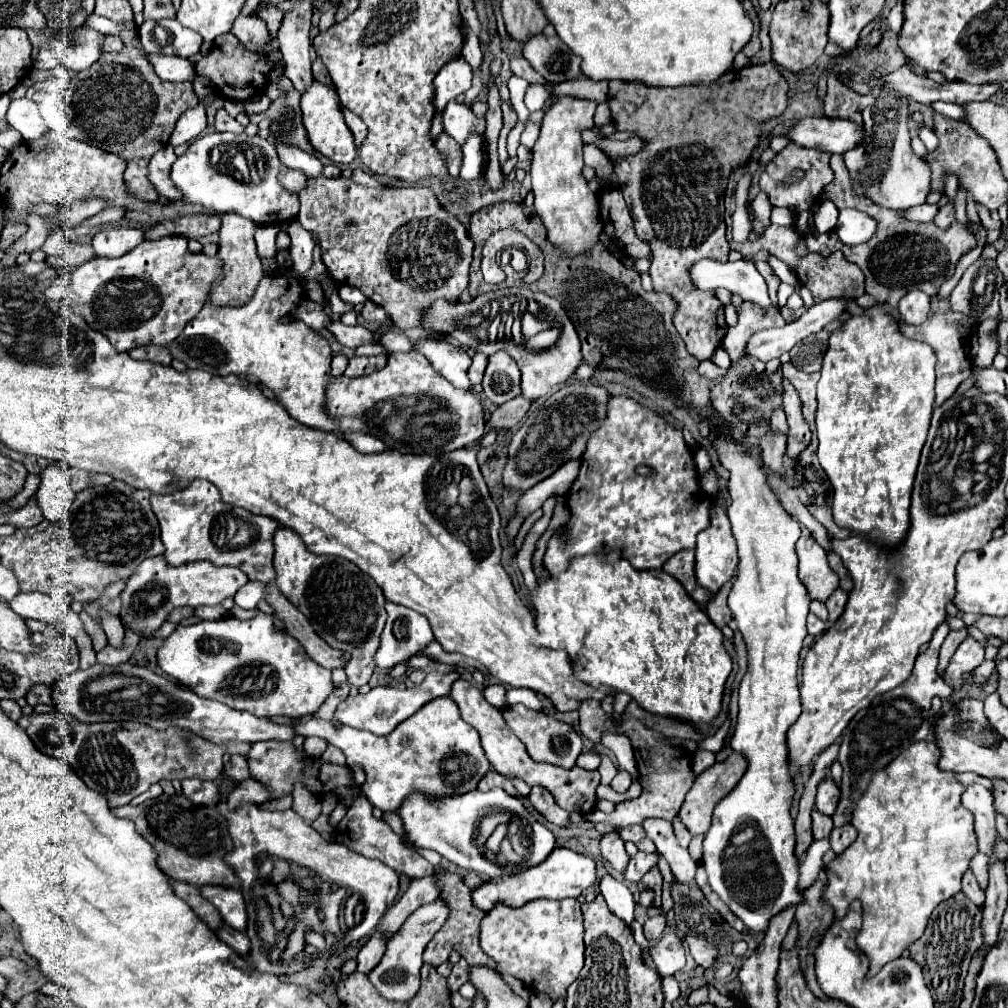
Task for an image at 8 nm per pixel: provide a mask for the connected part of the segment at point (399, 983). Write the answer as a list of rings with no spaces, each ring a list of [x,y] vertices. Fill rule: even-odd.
[[[435,900],[427,906],[421,906],[419,910],[415,910],[405,922],[403,926],[397,930],[397,934],[393,934],[393,938],[387,944],[387,952],[381,958],[381,962],[367,974],[369,982],[379,990],[379,994],[387,1000],[411,1000],[417,990],[419,990],[419,970],[423,966],[423,950],[425,946],[431,942],[431,938],[435,936],[435,932],[443,926],[445,918],[447,918],[449,908],[441,902]]]

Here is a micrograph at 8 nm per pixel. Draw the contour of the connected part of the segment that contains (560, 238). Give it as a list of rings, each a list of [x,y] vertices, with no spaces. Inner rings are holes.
[[[555,98],[541,120],[541,134],[533,146],[531,180],[535,194],[535,212],[547,228],[549,242],[557,244],[565,254],[585,254],[593,242],[599,242],[603,230],[599,218],[597,196],[589,190],[581,174],[583,168],[583,140],[581,132],[593,128],[593,114],[597,104],[581,98]]]

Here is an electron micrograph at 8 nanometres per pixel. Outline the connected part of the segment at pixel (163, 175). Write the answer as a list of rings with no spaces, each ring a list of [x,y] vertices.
[[[167,144],[149,162],[149,180],[157,188],[159,196],[163,196],[167,200],[181,200],[181,190],[169,178],[169,172],[171,172],[171,166],[175,160],[177,160],[177,156],[173,152],[173,146]]]

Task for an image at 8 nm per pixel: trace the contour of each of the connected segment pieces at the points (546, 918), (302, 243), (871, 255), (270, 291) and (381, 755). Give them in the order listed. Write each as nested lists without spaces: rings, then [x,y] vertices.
[[[573,898],[561,902],[533,900],[517,910],[497,906],[481,922],[481,948],[497,962],[499,974],[511,974],[527,988],[557,1000],[579,976],[585,960],[581,906]]]
[[[297,218],[285,220],[281,224],[281,230],[285,230],[291,236],[289,252],[291,252],[291,258],[293,258],[293,272],[309,270],[311,264],[313,264],[313,248],[315,248],[313,236],[305,228],[301,228]]]
[[[831,156],[831,168],[835,170],[835,182],[823,188],[821,200],[833,200],[837,208],[857,208],[865,214],[873,214],[873,220],[877,222],[877,232],[871,240],[859,246],[845,246],[835,234],[813,234],[813,238],[809,240],[809,250],[821,256],[829,256],[835,250],[841,250],[845,260],[857,264],[865,274],[865,292],[871,294],[875,302],[897,308],[899,300],[913,288],[925,292],[927,296],[933,296],[943,280],[953,276],[957,260],[969,248],[975,248],[973,236],[961,222],[953,222],[947,230],[939,230],[933,222],[909,222],[905,220],[903,210],[881,208],[869,198],[857,196],[851,188],[849,170],[845,168],[843,156]]]
[[[263,276],[253,300],[245,306],[215,308],[211,302],[205,302],[197,318],[189,322],[189,328],[185,328],[167,348],[173,358],[179,358],[189,368],[207,370],[217,376],[257,376],[263,386],[275,392],[275,398],[287,406],[287,412],[297,422],[323,432],[339,432],[337,422],[325,408],[325,390],[331,378],[333,358],[329,342],[303,322],[279,322],[279,318],[289,314],[303,296],[305,290],[297,276]]]
[[[449,696],[427,702],[425,708],[401,722],[387,736],[371,736],[367,730],[319,718],[307,718],[305,722],[293,726],[293,730],[303,736],[319,736],[341,748],[353,770],[357,786],[367,800],[383,812],[399,810],[405,796],[413,790],[421,790],[429,796],[465,794],[475,790],[479,780],[489,772],[489,760],[479,744],[477,730],[463,722],[457,704]]]

